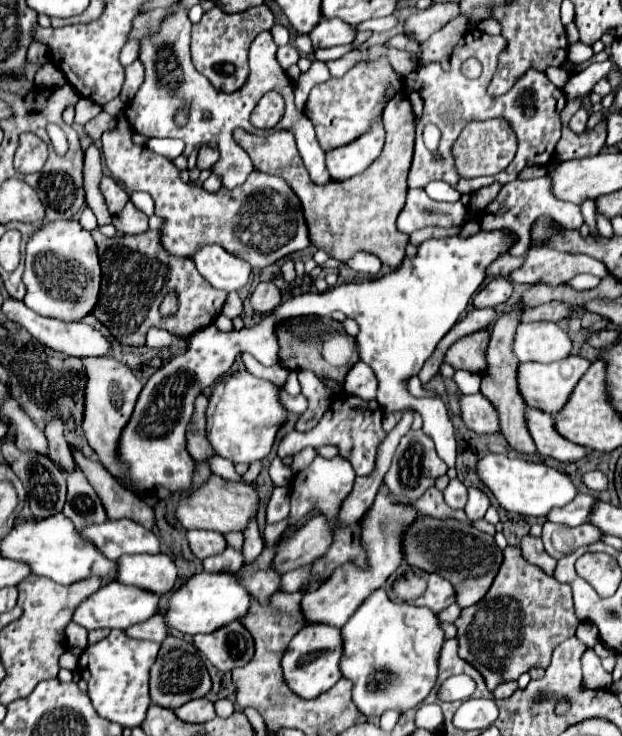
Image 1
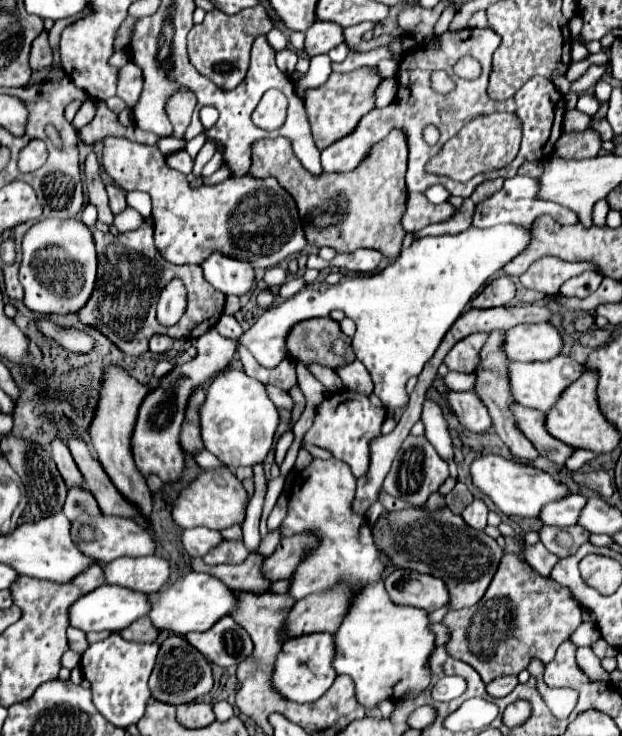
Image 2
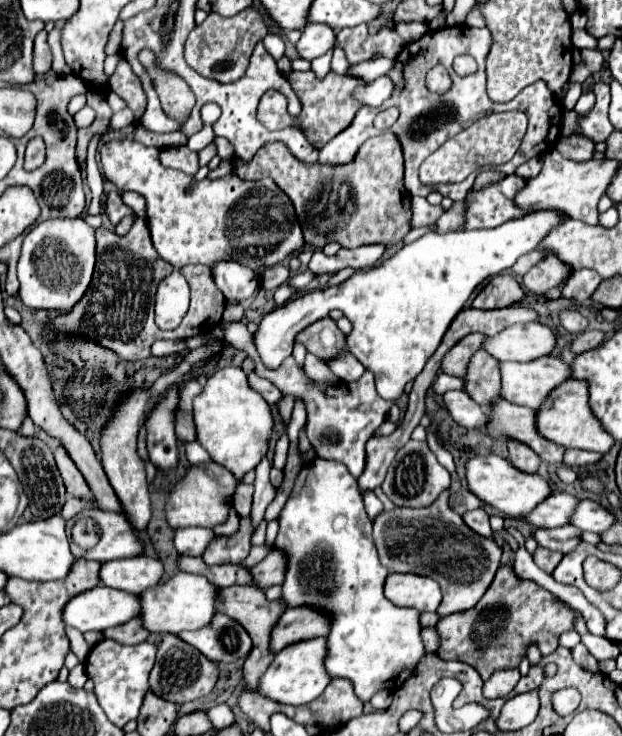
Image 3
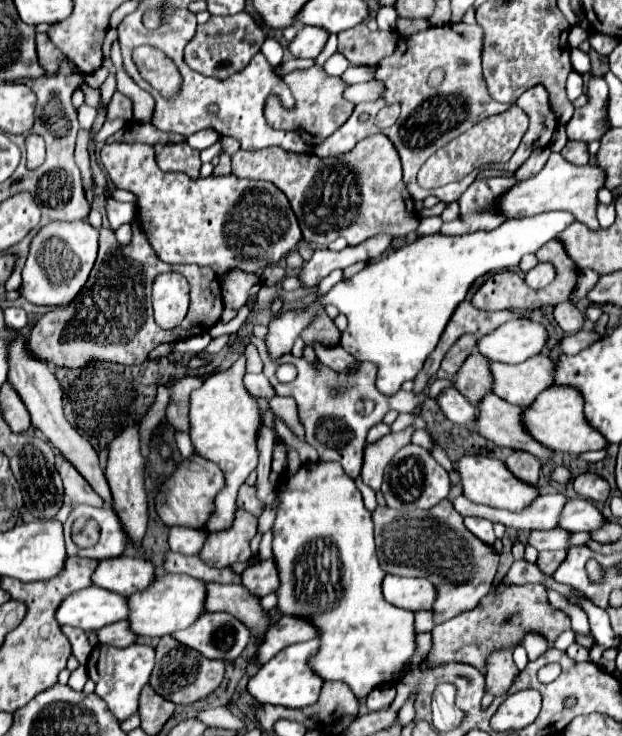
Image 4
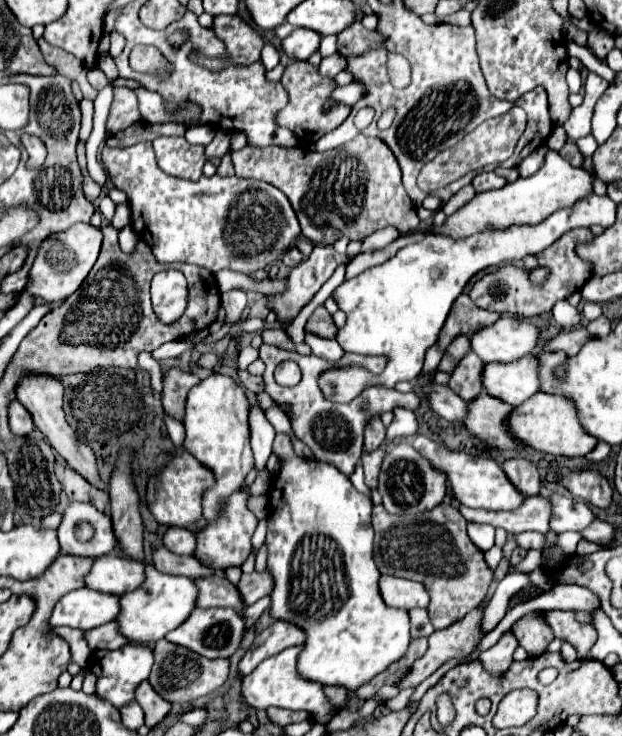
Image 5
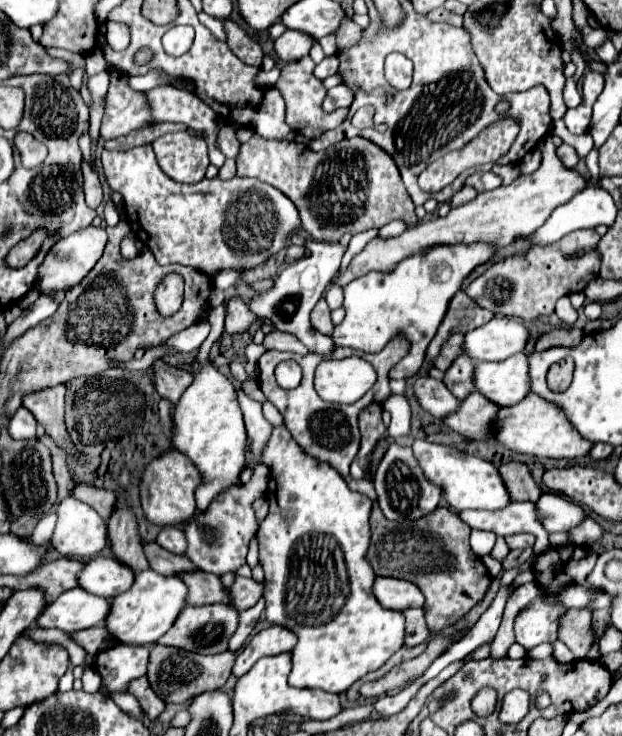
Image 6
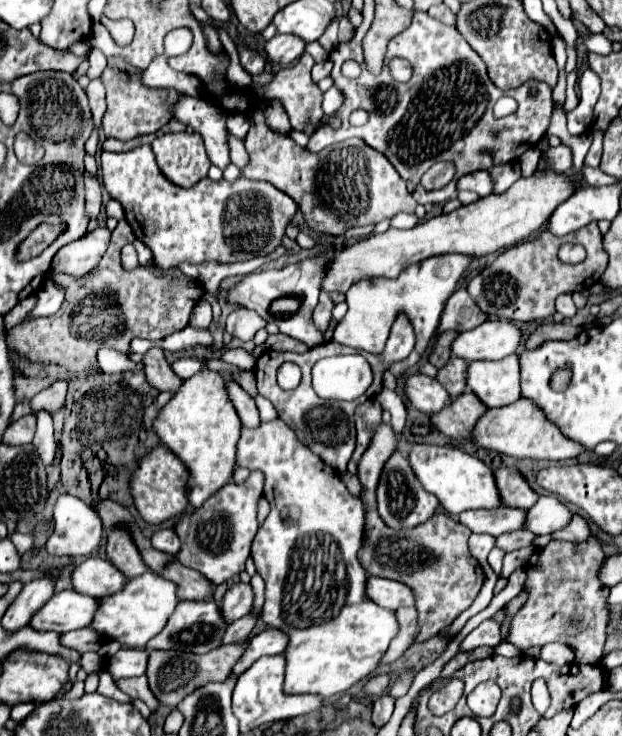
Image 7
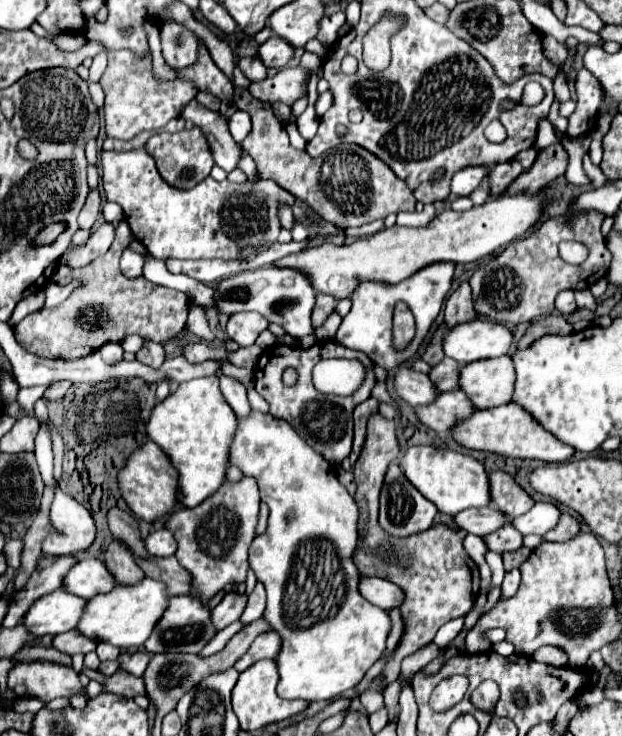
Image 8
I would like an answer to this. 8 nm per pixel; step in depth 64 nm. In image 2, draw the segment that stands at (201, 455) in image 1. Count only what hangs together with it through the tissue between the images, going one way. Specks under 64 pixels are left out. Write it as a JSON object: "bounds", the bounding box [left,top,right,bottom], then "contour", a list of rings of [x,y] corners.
{"bounds":[180,388,204,454],"contour":[[[196,388],[188,400],[186,414],[184,414],[184,424],[180,430],[180,444],[188,454],[198,452],[198,448],[204,448],[202,438],[200,438],[200,424],[198,424],[198,404],[204,400],[204,390]]]}

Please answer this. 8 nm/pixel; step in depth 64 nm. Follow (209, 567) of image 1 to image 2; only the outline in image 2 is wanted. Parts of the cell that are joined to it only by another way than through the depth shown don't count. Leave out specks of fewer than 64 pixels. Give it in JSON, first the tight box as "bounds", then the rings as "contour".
{"bounds":[204,540,248,566],"contour":[[[222,540],[216,548],[212,548],[206,556],[204,556],[204,562],[210,564],[210,566],[216,566],[216,564],[242,564],[242,560],[248,558],[248,548],[244,546],[242,540]]]}

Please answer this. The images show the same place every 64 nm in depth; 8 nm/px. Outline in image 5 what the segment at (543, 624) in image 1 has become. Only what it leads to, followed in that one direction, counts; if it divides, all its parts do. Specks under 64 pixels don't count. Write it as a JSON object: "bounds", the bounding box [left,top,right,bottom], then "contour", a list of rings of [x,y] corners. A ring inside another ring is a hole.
{"bounds":[396,608,596,690],"contour":[[[476,608],[474,612],[466,614],[460,622],[452,624],[450,628],[434,632],[428,638],[426,654],[420,660],[416,660],[408,672],[402,674],[402,678],[396,682],[396,688],[404,690],[410,686],[418,686],[422,680],[434,674],[444,662],[468,656],[482,638],[480,620],[482,620],[482,610]],[[564,610],[546,612],[546,620],[554,630],[556,638],[576,648],[578,658],[588,658],[588,652],[596,642],[596,628],[592,626],[592,622],[578,622],[574,612]]]}

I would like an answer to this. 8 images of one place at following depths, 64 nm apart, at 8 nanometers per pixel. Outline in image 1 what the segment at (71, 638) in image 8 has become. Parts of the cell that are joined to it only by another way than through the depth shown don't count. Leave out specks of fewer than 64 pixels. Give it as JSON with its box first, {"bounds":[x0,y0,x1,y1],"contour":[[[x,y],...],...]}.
{"bounds":[126,616,166,642],"contour":[[[152,616],[140,624],[134,624],[126,630],[126,634],[130,638],[136,638],[136,640],[152,640],[152,642],[162,642],[166,638],[166,624],[160,616]]]}

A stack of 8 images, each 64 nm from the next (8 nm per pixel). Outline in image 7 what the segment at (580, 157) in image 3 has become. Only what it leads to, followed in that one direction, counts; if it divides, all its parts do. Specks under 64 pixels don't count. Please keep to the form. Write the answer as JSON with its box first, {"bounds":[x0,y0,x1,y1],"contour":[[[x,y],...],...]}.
{"bounds":[538,144,572,172],"contour":[[[564,144],[556,146],[556,148],[548,148],[548,152],[542,154],[538,170],[546,170],[552,168],[554,172],[568,172],[572,168],[572,152],[570,148],[566,148]]]}

